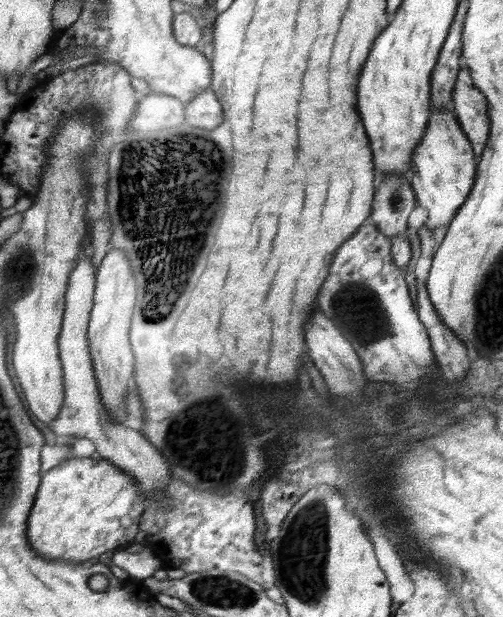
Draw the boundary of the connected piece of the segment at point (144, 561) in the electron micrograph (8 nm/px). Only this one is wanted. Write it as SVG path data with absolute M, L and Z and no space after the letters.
M149 546L142 552L119 551L113 555L113 564L121 566L130 578L149 582L153 580L154 573L163 568L164 560Z

